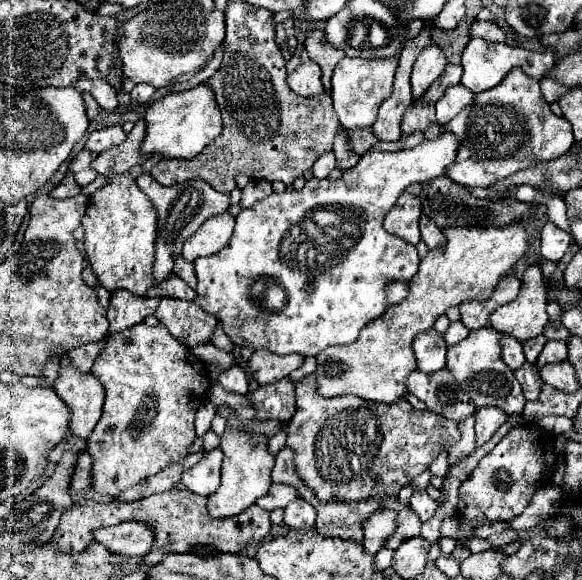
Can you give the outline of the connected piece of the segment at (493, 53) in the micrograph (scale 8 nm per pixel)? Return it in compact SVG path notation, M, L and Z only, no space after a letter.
M472 37L462 53L462 67L464 67L462 85L472 93L480 93L480 91L496 87L516 67L520 67L526 75L530 75L534 79L542 79L554 67L554 63L556 61L554 61L552 51L546 51L546 53L526 51L522 47L510 47L506 43L492 43L492 41L480 39L480 37Z

